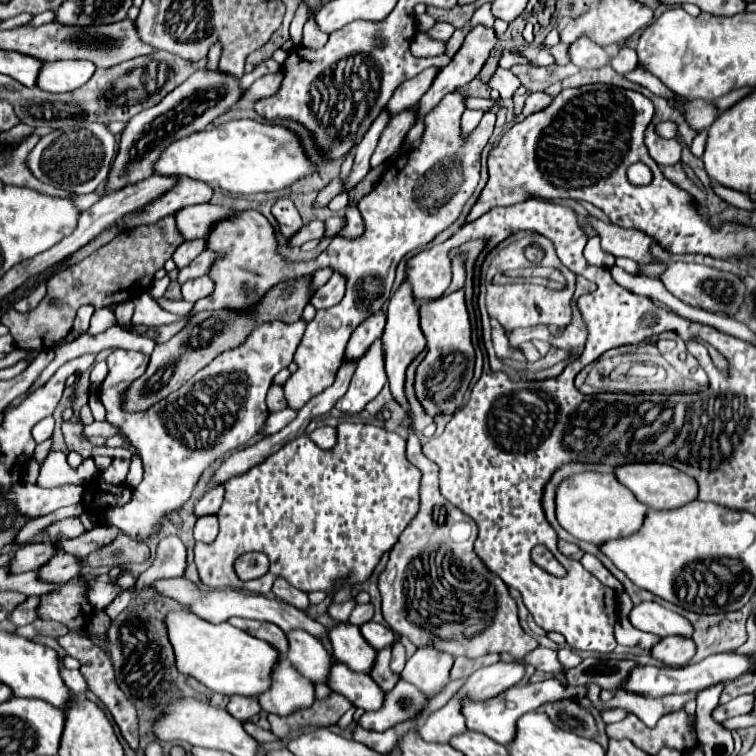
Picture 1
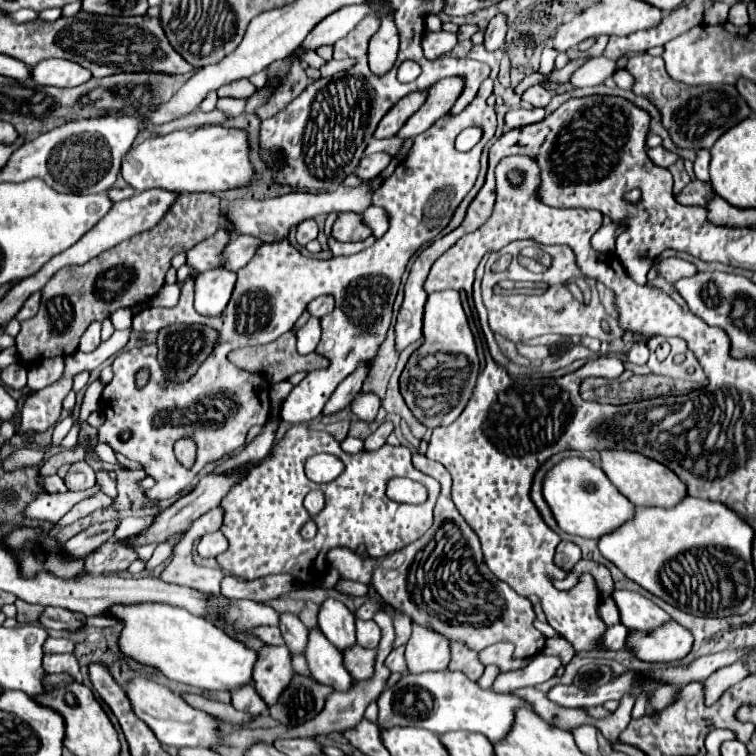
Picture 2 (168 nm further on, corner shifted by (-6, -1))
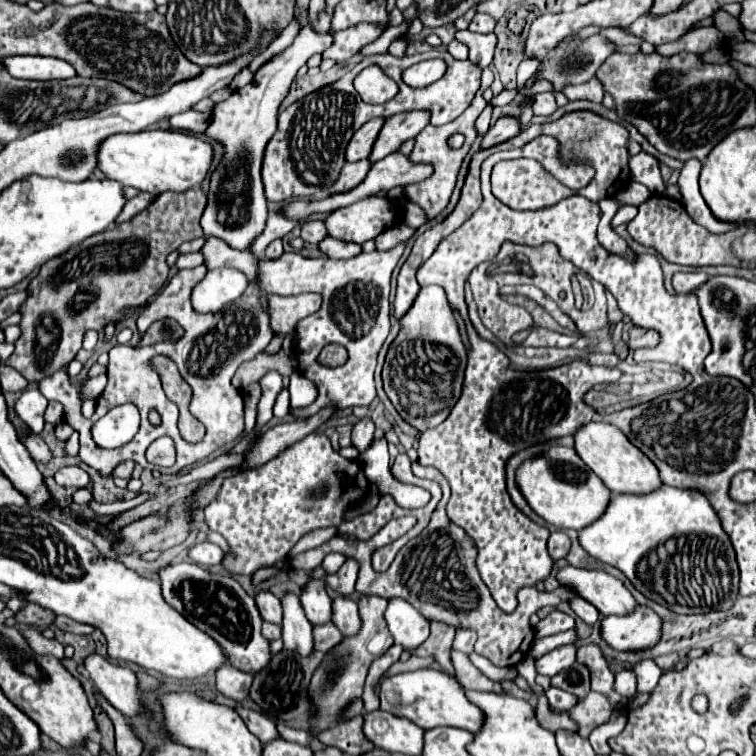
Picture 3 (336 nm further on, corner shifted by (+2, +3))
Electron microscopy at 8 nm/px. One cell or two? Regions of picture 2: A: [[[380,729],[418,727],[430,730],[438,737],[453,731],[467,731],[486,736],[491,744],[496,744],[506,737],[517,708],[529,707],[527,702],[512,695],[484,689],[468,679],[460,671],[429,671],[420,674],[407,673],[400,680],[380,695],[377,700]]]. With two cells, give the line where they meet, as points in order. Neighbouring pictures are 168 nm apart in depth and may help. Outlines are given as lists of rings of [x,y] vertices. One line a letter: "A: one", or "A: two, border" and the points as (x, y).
A: one

